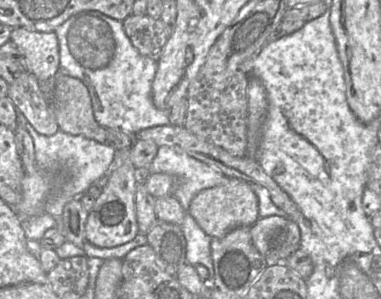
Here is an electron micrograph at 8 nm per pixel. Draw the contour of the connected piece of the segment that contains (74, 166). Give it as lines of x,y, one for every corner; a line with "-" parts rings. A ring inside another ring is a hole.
18,109
17,122
26,127
32,136
37,168
53,181
53,193
45,202
44,213
55,218
57,228
58,219
68,201
80,197
97,181
99,189
103,190
109,179
110,166
116,150
108,144
99,143
83,135
71,135
60,130
53,135
41,135
28,124

